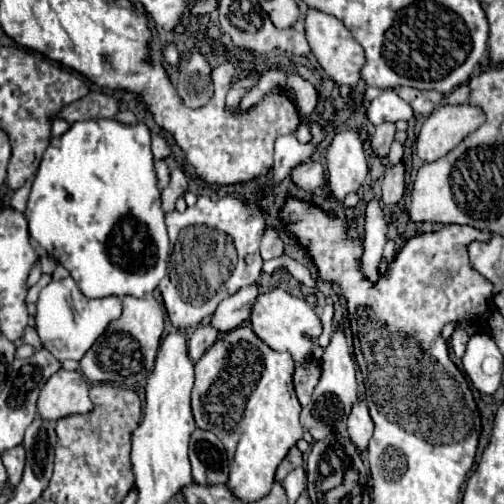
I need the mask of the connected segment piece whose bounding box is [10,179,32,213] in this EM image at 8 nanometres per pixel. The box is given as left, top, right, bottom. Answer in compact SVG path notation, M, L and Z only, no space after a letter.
M28 179L20 189L14 191L14 195L12 195L12 199L10 199L10 207L12 207L12 209L16 209L16 211L20 211L20 213L26 209L28 193L30 193L30 185L32 185L32 181Z

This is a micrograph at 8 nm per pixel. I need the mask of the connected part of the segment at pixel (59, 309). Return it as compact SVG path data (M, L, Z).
M66 277L60 281L52 281L42 289L36 301L36 331L42 339L44 349L48 349L56 359L80 359L100 337L100 333L108 327L108 323L120 317L120 313L120 297L88 299L84 297L84 293L80 293L76 281L72 281L72 277Z

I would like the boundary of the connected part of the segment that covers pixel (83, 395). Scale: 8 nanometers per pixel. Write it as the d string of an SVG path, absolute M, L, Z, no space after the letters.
M60 369L40 391L38 415L48 421L58 421L68 415L90 413L92 401L88 393L90 383L80 371Z

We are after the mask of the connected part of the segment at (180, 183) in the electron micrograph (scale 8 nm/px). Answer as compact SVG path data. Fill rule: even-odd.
M174 169L172 175L170 175L168 187L162 191L162 209L164 209L164 213L174 211L174 203L176 203L176 199L186 191L186 185L188 185L188 183L186 183L184 173L182 173L180 169Z

